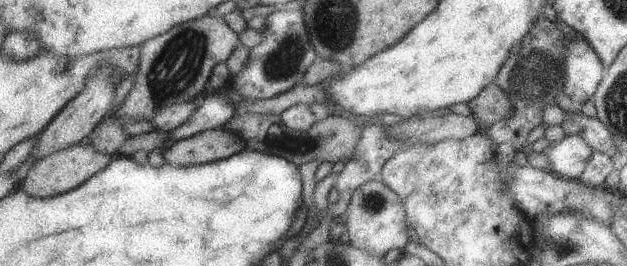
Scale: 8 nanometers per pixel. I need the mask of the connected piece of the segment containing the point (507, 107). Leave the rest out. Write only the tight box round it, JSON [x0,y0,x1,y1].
[469,82,515,129]

